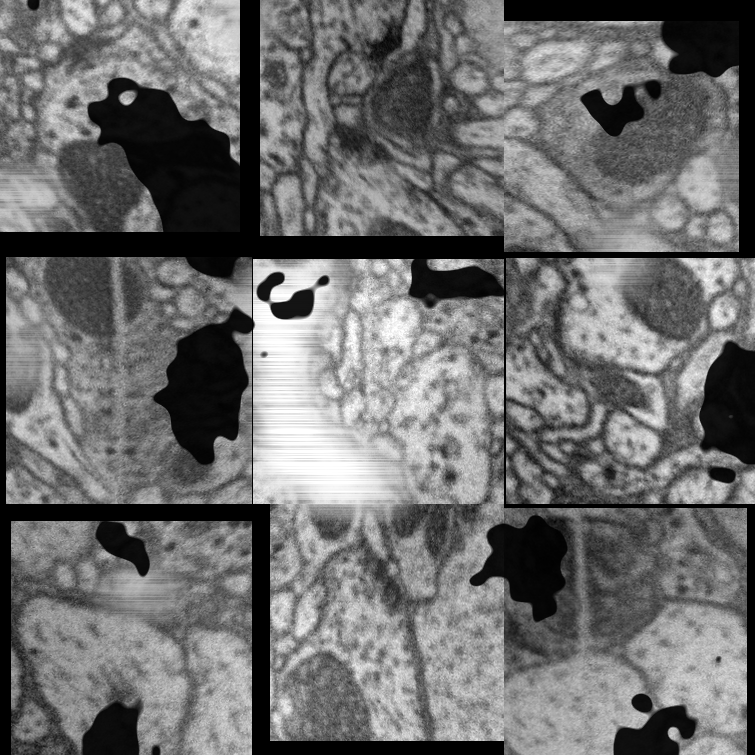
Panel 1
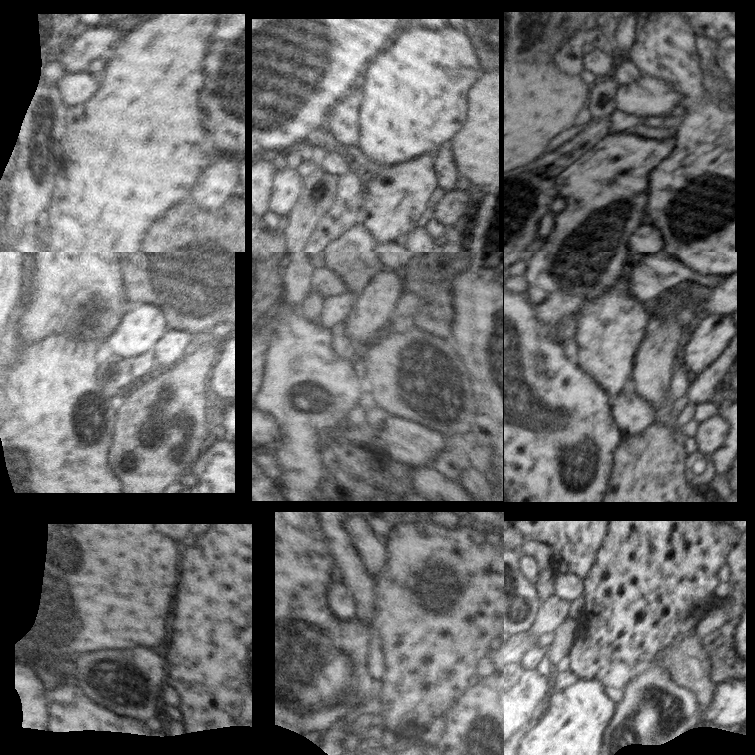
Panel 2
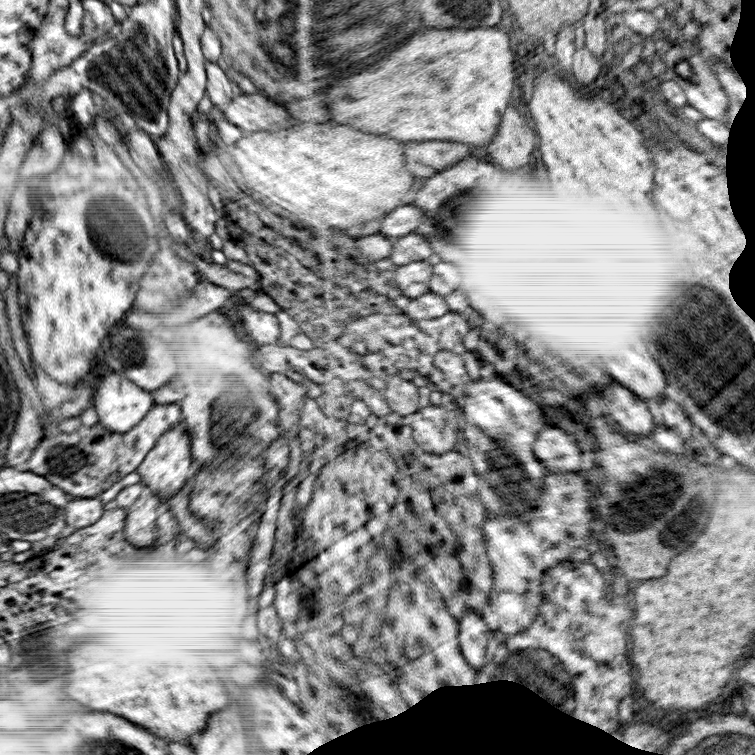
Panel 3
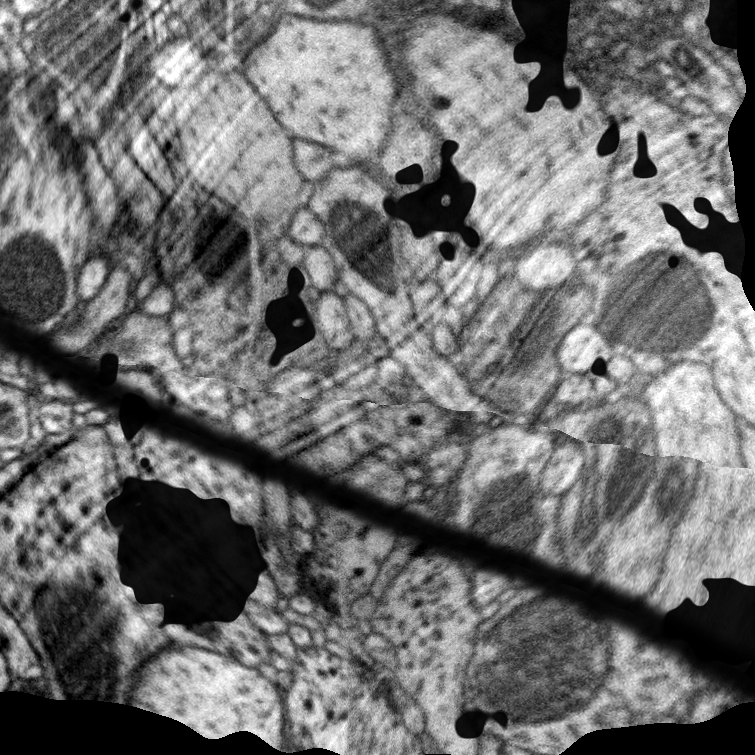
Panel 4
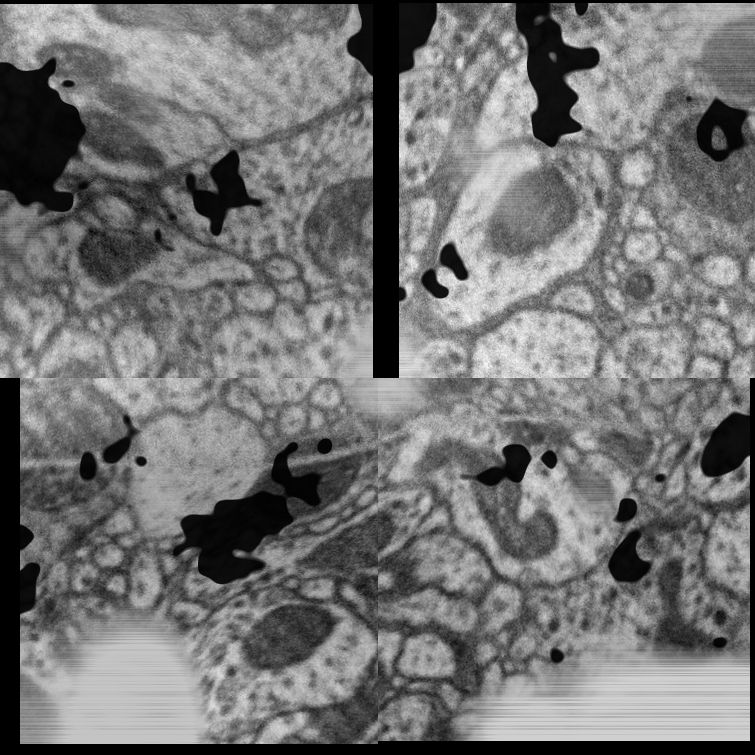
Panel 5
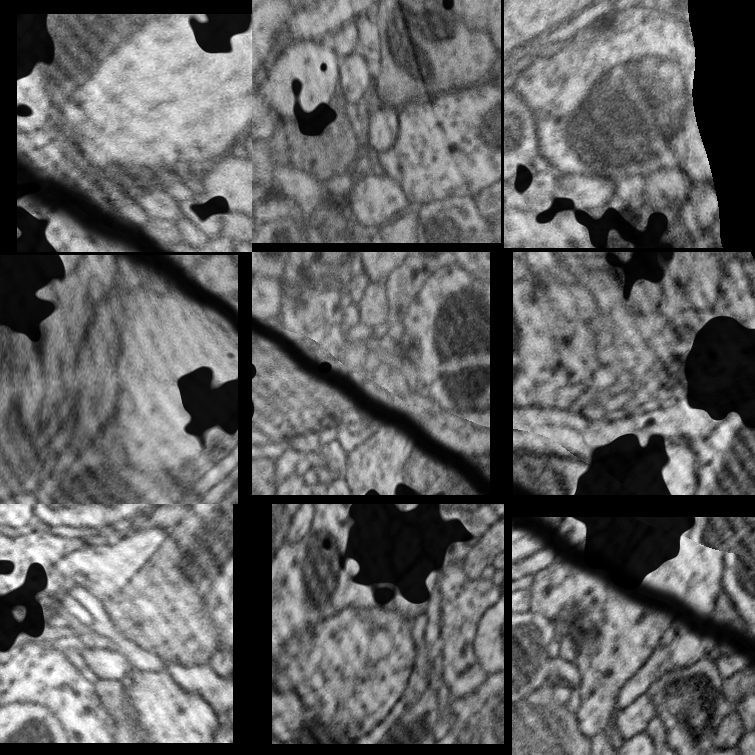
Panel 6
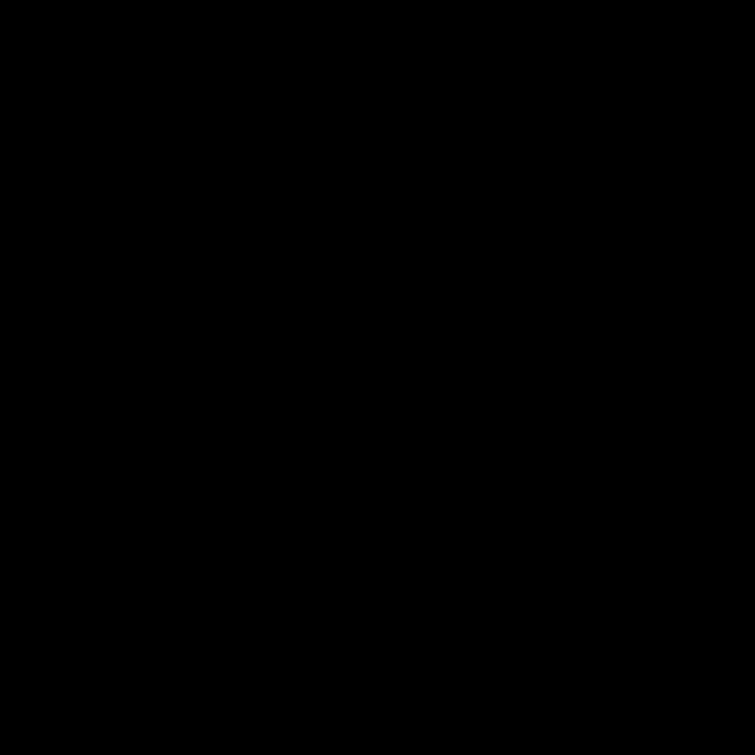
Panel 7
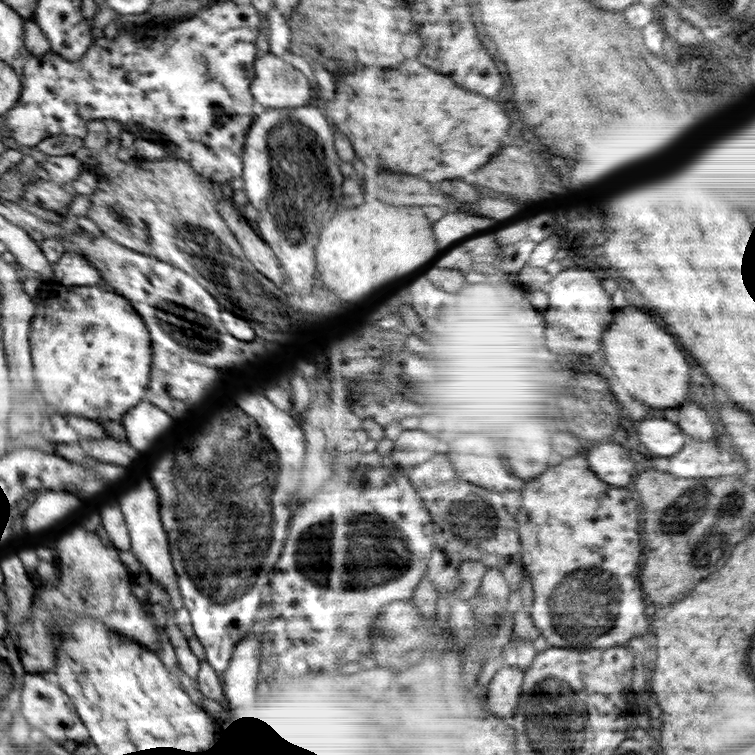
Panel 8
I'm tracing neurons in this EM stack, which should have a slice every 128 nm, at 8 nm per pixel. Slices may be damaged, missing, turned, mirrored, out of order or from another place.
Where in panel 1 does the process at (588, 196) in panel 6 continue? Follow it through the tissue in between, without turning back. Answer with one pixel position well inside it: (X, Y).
(283, 607)

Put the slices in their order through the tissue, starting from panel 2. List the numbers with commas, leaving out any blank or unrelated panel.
2, 5, 1, 4, 3, 6, 8

